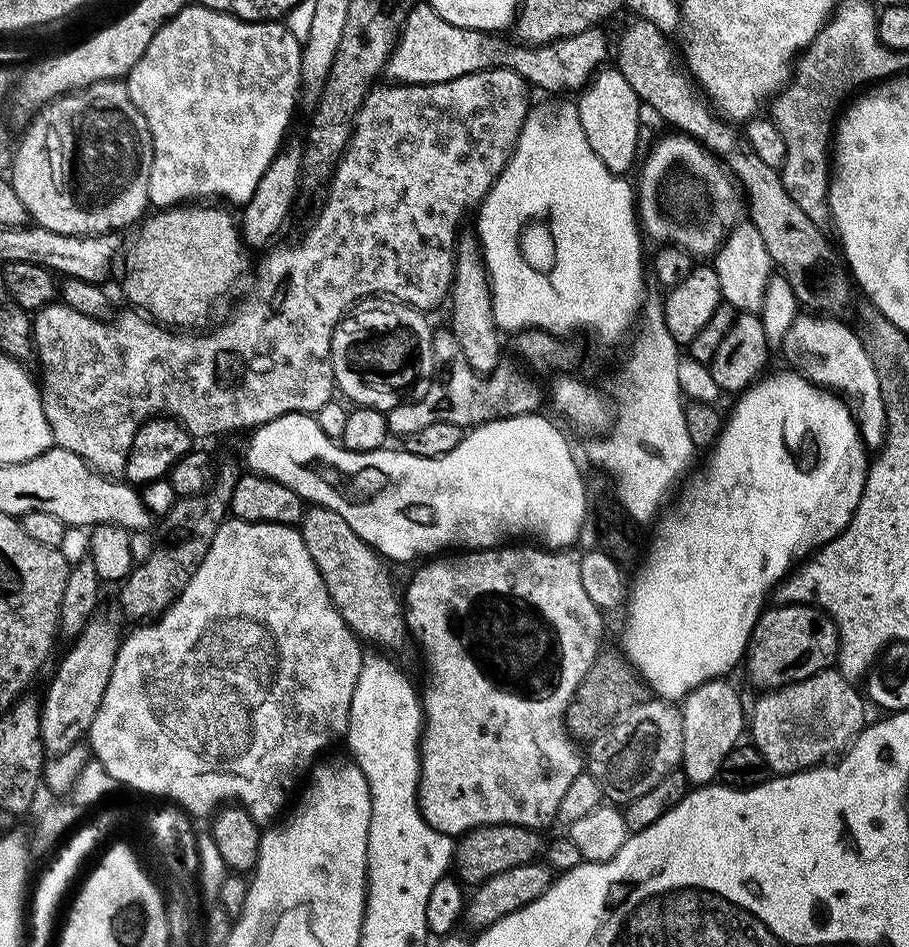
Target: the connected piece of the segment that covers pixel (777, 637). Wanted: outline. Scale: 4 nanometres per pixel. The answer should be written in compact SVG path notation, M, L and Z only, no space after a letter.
M780 602L777 608L765 607L756 620L742 668L748 671L749 682L760 688L756 690L771 690L829 671L837 663L839 655L840 635L823 608Z

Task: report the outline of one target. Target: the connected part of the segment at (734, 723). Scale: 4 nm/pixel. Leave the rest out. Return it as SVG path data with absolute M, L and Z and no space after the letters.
M724 678L715 680L707 680L704 684L700 684L692 692L689 692L682 701L680 713L682 714L682 758L680 759L680 768L686 774L689 785L692 786L708 786L719 777L720 767L726 758L726 754L730 754L730 750L734 750L736 745L741 743L743 734L746 732L746 704L740 701L740 696L734 689L728 685L729 681Z

